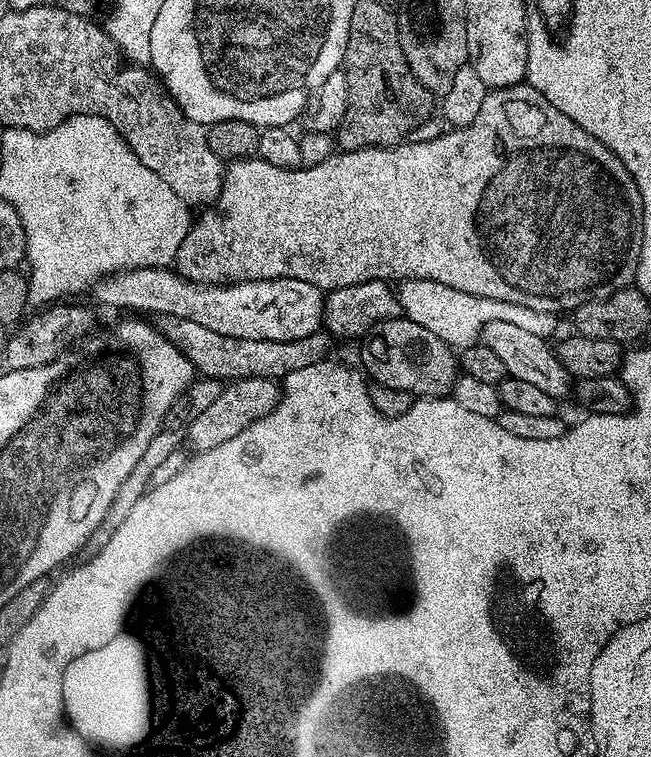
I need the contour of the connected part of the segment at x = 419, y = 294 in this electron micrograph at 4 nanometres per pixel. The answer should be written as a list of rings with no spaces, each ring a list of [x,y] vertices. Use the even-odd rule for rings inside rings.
[[[406,280],[399,285],[398,295],[400,311],[407,319],[418,322],[418,326],[426,326],[430,334],[438,334],[438,338],[453,346],[477,343],[481,339],[484,327],[490,322],[511,322],[513,326],[530,330],[530,334],[538,334],[545,338],[551,337],[551,332],[556,328],[557,317],[553,313],[530,310],[530,306],[518,306],[514,302],[462,294],[462,290],[442,286],[442,282]]]

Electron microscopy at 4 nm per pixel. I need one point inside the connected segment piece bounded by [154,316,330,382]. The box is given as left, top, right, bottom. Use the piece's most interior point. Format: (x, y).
(218, 357)

